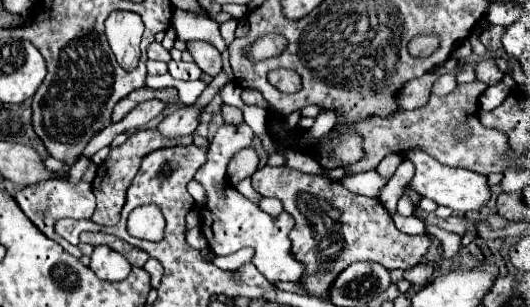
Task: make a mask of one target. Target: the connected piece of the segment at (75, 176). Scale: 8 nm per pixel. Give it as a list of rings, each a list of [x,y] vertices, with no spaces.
[[[80,157],[76,164],[70,169],[69,175],[71,181],[74,183],[80,181],[83,173],[86,171],[89,165],[94,165],[91,159],[87,159],[87,157]]]

